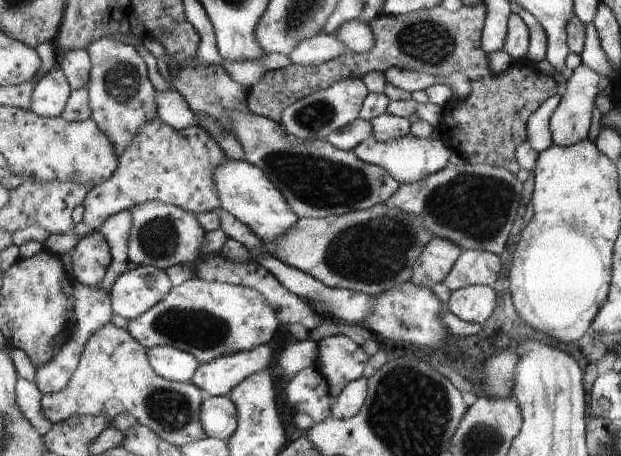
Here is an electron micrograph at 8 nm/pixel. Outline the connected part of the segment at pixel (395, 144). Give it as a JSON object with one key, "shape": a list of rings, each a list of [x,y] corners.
{"shape":[[[409,134],[388,142],[377,141],[375,136],[371,136],[361,145],[358,145],[354,152],[355,155],[359,156],[359,159],[390,171],[391,175],[396,180],[399,180],[402,185],[417,183],[431,177],[431,175],[435,175],[435,173],[439,173],[449,165],[454,151],[451,147],[447,147],[447,144],[444,144],[442,139],[421,139],[418,136]]]}

